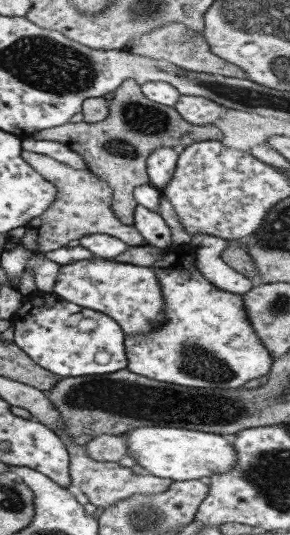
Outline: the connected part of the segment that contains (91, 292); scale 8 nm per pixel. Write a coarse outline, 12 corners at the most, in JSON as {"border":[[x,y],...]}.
{"border":[[59,265],[52,292],[111,317],[123,335],[163,325],[151,267]]}

